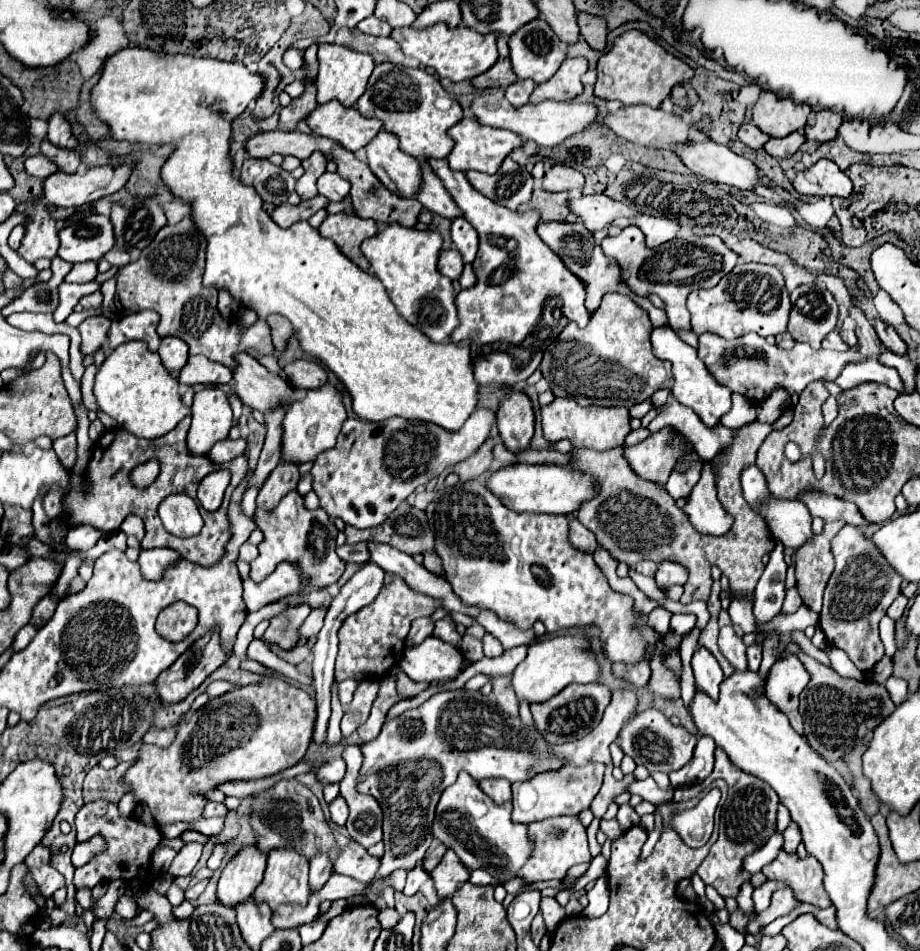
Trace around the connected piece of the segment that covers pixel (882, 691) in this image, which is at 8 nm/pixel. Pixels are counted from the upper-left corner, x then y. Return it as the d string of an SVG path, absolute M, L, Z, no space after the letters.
M804 653L800 655L800 659L808 669L808 673L812 675L806 687L808 695L800 695L804 737L824 759L832 761L844 757L850 749L864 743L864 739L868 739L874 733L880 721L884 721L896 709L884 685L840 677L832 667L826 667Z

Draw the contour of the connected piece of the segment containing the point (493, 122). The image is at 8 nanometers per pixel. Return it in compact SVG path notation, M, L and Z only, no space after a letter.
M482 95L478 99L474 99L470 113L474 117L478 117L478 121L482 125L490 125L490 127L498 127L498 129L508 129L514 131L516 135L520 135L520 139L530 139L542 147L556 147L562 141L566 141L568 137L574 137L578 133L582 133L588 125L592 125L598 117L598 109L594 103L574 103L574 101L544 101L538 105L526 103L522 107L512 107L506 99L494 99L494 95Z

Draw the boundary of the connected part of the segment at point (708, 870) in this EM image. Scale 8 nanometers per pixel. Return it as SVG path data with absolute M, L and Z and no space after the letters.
M716 749L716 765L710 777L702 781L702 787L710 785L714 779L726 779L728 783L728 799L726 799L726 819L720 829L720 837L716 845L712 845L706 861L700 863L698 875L706 885L714 885L722 897L736 897L740 893L740 887L744 881L752 879L752 873L748 873L742 863L744 857L758 851L776 831L776 807L778 807L778 795L764 783L762 779L740 771L732 765L728 755L722 749Z

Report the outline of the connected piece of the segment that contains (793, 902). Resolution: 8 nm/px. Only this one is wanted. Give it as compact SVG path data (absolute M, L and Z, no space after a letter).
M788 886L778 889L771 897L769 908L758 913L754 921L749 921L746 927L747 933L753 935L760 933L764 926L780 916L787 915L800 904L801 902L794 897L792 890Z

